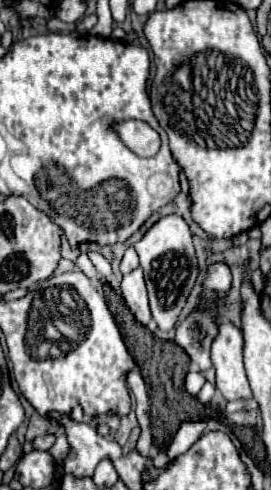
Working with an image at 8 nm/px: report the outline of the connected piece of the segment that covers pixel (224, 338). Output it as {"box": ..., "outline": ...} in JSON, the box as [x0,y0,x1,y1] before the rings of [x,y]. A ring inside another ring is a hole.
{"box":[212,323,252,399],"outline":[[[220,323],[220,333],[212,343],[212,363],[216,369],[216,389],[228,399],[252,399],[244,363],[242,363],[244,337],[232,323]]]}

